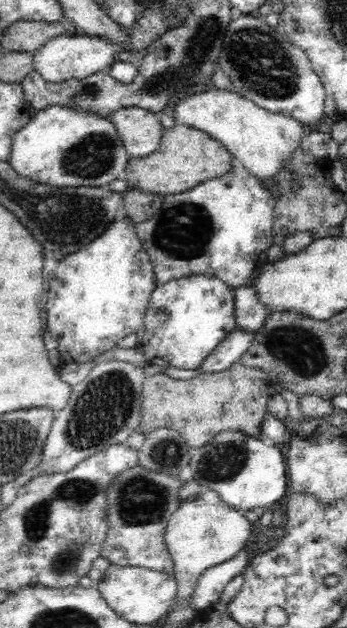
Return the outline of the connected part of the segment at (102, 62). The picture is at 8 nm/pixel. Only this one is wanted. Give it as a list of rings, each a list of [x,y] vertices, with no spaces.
[[[77,33],[72,36],[61,35],[45,42],[33,56],[31,68],[47,83],[56,84],[61,81],[85,79],[94,76],[115,63],[115,58],[124,49],[119,49],[115,44],[93,35]]]

